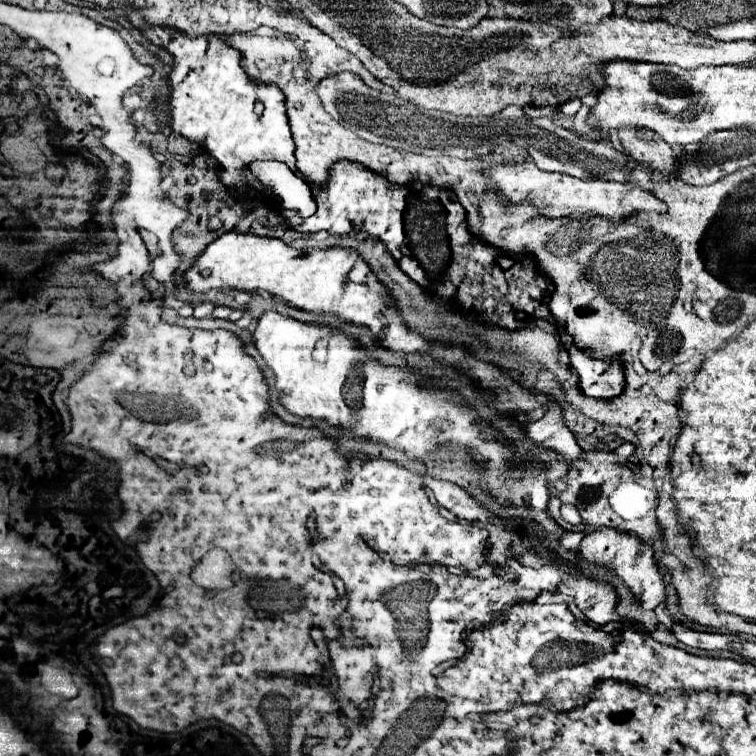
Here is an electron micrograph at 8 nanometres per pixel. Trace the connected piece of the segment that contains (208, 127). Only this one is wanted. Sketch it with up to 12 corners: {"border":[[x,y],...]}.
{"border":[[177,35],[167,125],[237,183],[285,161],[285,95],[225,35]]}

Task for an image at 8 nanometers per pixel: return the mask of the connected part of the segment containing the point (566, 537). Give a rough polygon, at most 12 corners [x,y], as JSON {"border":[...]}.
{"border":[[581,531],[559,535],[561,549],[571,551],[579,547],[585,537]]}

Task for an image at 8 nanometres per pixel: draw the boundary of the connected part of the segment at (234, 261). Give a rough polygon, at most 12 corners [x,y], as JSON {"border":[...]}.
{"border":[[229,231],[185,279],[265,289],[429,351],[357,249]]}

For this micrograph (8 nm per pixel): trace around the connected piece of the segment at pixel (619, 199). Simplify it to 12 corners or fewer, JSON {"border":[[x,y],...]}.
{"border":[[533,161],[485,171],[503,199],[549,217],[615,223],[665,205],[633,185],[583,181]]}

